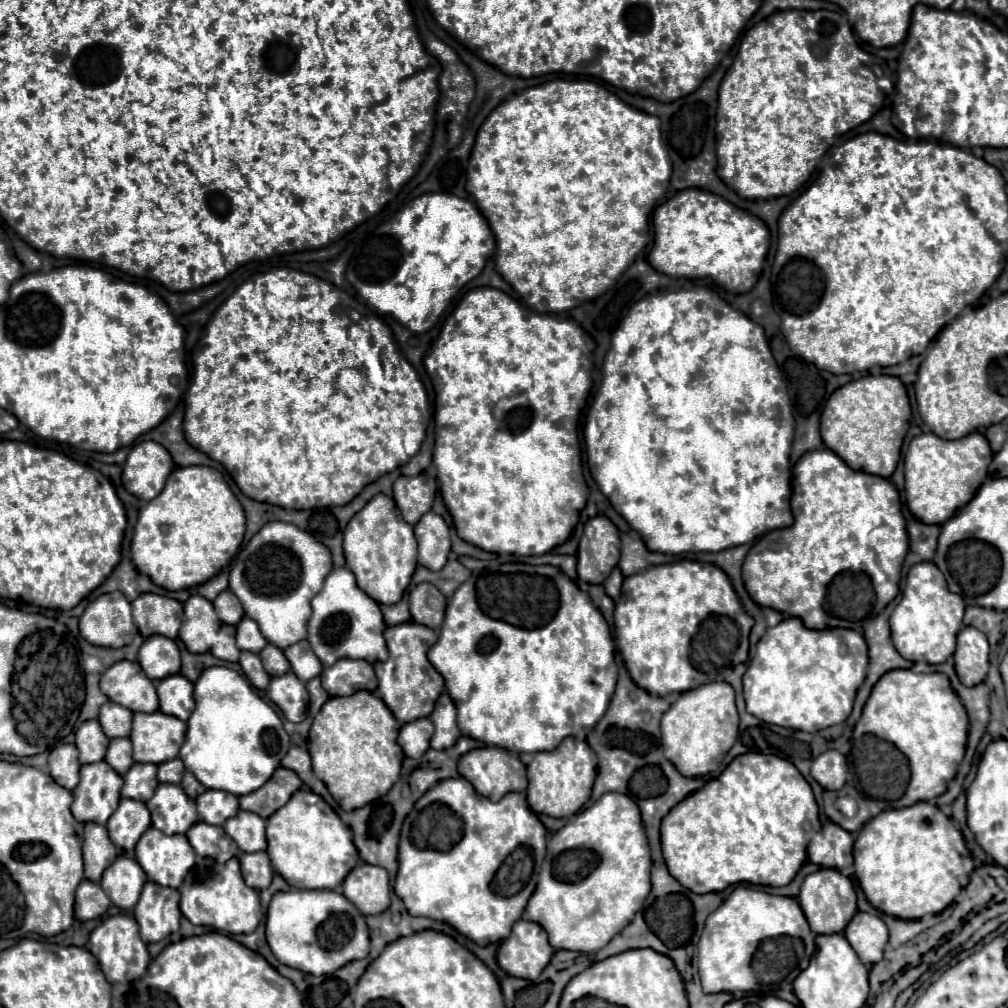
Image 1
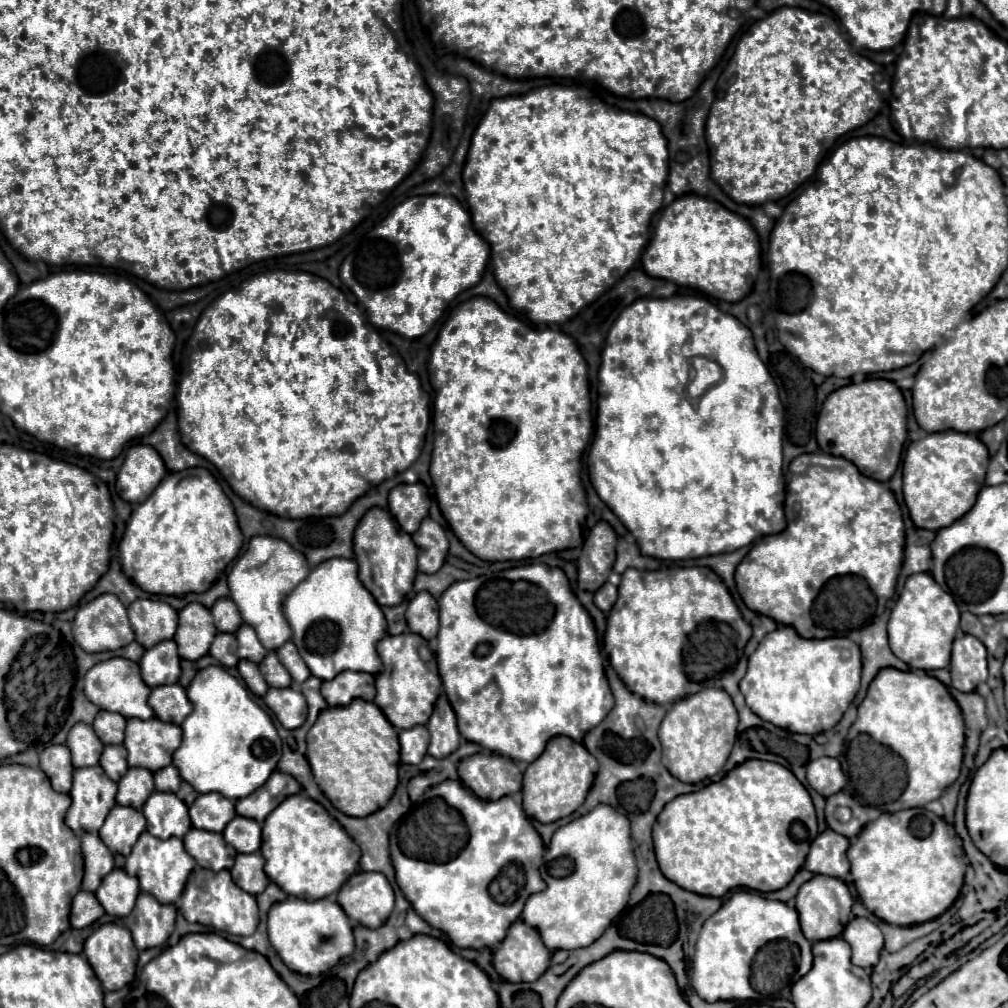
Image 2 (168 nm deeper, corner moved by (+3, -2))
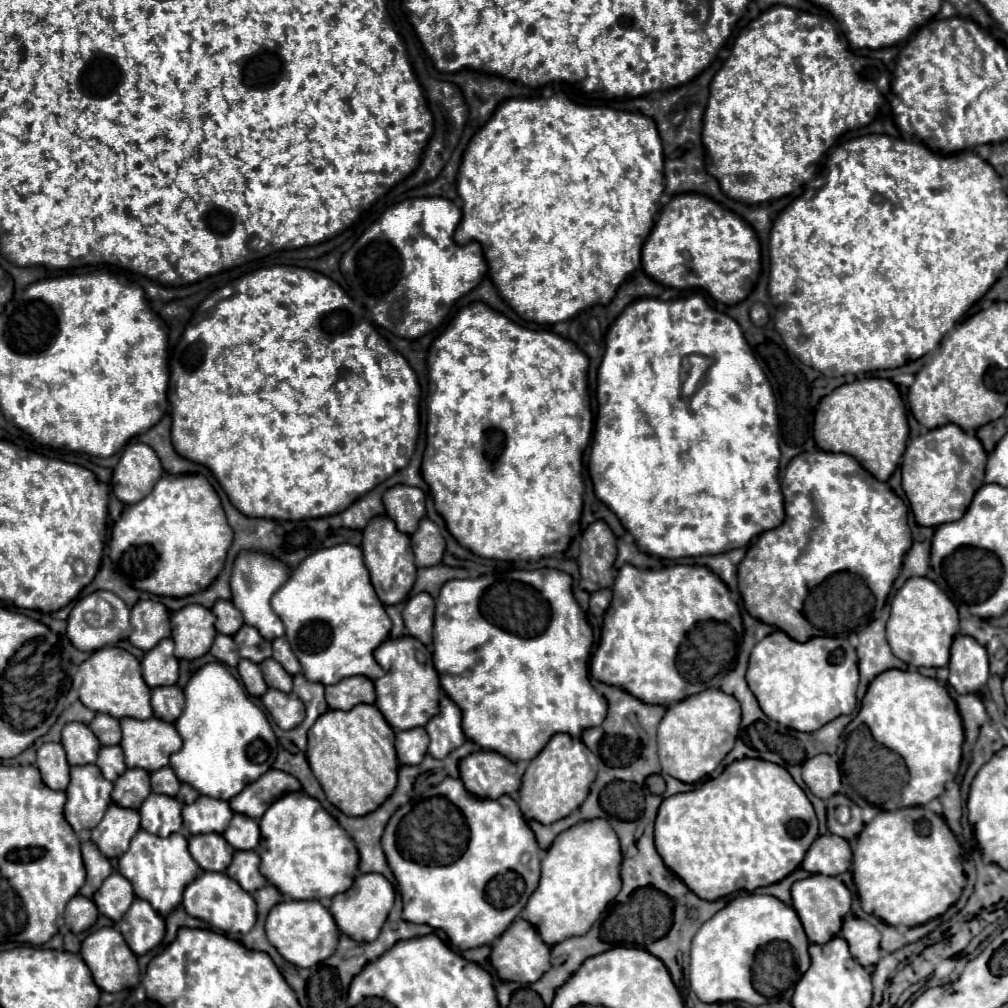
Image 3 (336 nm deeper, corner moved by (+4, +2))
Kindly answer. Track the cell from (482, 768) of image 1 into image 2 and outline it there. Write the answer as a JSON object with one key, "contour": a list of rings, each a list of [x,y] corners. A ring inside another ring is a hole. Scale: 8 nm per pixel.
{"contour":[[[475,753],[459,763],[459,779],[481,799],[497,801],[521,789],[521,771],[509,757]]]}

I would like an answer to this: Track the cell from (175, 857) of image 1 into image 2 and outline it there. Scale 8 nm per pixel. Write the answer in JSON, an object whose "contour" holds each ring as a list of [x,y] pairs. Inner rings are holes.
{"contour":[[[147,831],[133,845],[133,851],[125,863],[125,871],[139,879],[141,891],[155,895],[159,899],[159,903],[177,901],[193,867],[195,867],[195,859],[185,851],[181,839],[171,837],[171,841],[159,841],[157,837],[151,837],[151,833],[147,833]]]}

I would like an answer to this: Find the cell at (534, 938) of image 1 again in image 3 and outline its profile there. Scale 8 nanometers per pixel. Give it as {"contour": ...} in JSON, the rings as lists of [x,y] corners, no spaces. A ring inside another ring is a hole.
{"contour":[[[516,919],[510,929],[492,945],[490,961],[502,981],[518,981],[518,983],[534,983],[550,969],[550,947],[538,937],[534,925],[524,919]]]}

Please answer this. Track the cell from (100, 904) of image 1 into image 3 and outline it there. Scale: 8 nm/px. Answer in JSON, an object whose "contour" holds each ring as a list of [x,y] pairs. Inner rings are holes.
{"contour":[[[82,895],[72,897],[64,911],[66,925],[72,933],[82,933],[82,931],[90,929],[96,923],[96,917],[98,917],[98,909],[96,909],[94,901],[88,897],[82,897]]]}

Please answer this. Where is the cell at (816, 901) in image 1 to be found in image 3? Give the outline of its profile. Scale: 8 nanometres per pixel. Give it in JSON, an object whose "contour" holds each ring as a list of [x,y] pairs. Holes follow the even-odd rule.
{"contour":[[[810,875],[808,879],[796,881],[792,885],[794,909],[802,921],[802,927],[812,943],[826,943],[840,933],[842,919],[850,911],[850,891],[838,877]]]}

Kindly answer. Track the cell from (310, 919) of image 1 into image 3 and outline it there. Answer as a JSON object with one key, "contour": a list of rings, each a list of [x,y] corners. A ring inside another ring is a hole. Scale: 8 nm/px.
{"contour":[[[282,901],[274,905],[266,919],[266,935],[278,953],[296,967],[314,967],[326,961],[338,945],[334,917],[320,901]]]}

